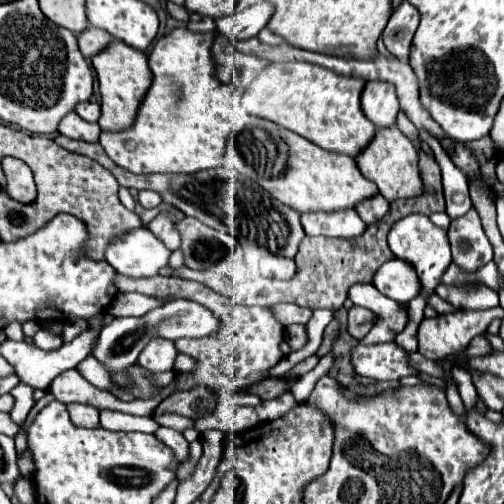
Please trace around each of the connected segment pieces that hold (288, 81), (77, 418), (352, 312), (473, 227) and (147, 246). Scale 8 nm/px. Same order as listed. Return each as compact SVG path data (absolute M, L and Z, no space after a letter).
M269 63L245 89L241 105L249 115L269 119L321 149L355 157L375 135L375 125L359 107L363 85L357 77L337 75L313 63Z
M69 405L69 415L73 425L77 427L85 427L85 429L97 429L99 427L99 411L95 407L89 405Z
M355 305L349 309L349 327L347 329L355 339L363 339L376 320L377 316L369 309Z
M469 209L465 215L451 221L449 245L453 253L453 263L465 271L477 271L479 267L493 259L493 249L483 233L483 225L477 209Z
M145 227L131 229L109 241L105 261L127 277L153 277L161 267L167 267L171 251Z

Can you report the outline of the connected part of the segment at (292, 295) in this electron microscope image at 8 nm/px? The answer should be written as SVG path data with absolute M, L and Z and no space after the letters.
M417 149L419 153L419 169L421 169L421 181L425 183L425 189L421 197L415 197L413 201L393 201L389 213L377 221L367 225L365 233L361 237L351 239L335 239L335 237L305 237L299 245L299 251L295 255L297 273L289 281L277 281L277 279L255 279L255 285L247 289L239 289L239 301L245 305L275 305L281 301L295 303L309 309L331 309L337 311L343 307L347 299L347 291L355 283L371 283L377 269L389 261L395 259L387 245L387 233L391 225L405 215L411 213L423 213L431 215L435 211L445 211L445 199L443 199L443 187L441 187L441 169L433 155Z

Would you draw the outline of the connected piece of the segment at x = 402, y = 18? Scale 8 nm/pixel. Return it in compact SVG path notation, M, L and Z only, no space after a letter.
M403 1L399 5L399 9L391 15L385 31L383 31L383 43L387 47L387 51L401 59L407 61L409 57L409 47L411 47L411 39L415 35L415 29L419 25L419 13L413 5L409 5L407 1Z

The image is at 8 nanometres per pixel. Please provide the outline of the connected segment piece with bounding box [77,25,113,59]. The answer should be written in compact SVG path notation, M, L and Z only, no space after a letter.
M89 25L89 29L85 29L85 33L81 33L77 39L79 39L79 51L83 53L83 57L91 59L93 53L103 51L105 45L109 45L113 37L109 33L105 33L103 29Z

